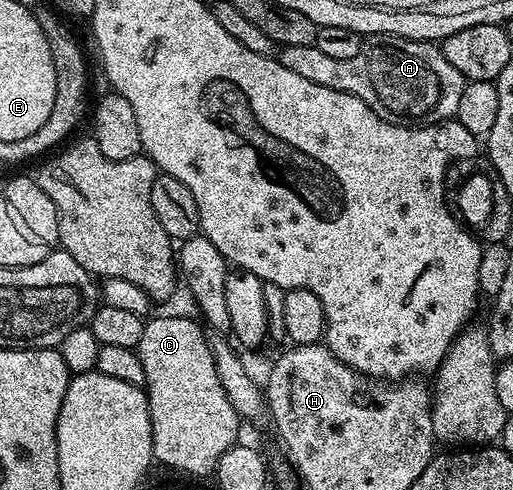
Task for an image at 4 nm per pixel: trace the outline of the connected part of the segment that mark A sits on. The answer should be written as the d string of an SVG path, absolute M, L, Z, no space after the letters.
M367 37L352 59L332 59L314 44L304 47L281 46L280 60L288 71L296 71L320 87L344 91L360 99L380 119L393 125L436 125L451 120L460 107L467 80L444 59L441 48L433 41L413 41L399 37Z

